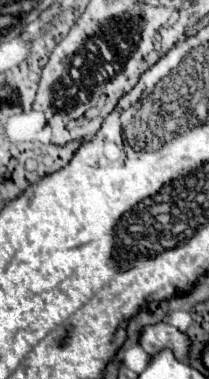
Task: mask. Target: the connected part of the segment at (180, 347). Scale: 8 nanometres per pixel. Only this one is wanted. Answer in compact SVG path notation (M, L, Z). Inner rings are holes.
M162 322L152 324L152 326L144 326L140 330L138 342L144 348L144 352L150 356L162 348L168 348L174 352L174 356L180 362L186 362L186 354L188 354L188 346L190 346L190 340L180 330L176 330L174 326L162 324Z

